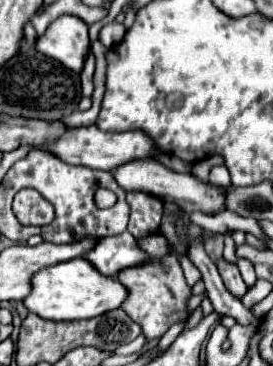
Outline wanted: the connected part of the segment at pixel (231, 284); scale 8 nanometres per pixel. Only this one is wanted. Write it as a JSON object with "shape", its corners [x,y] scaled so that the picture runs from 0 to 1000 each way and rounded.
{"shape":[[[817,699],[795,705],[795,732],[802,732],[802,749],[824,770],[824,781],[846,792],[853,809],[890,809],[905,798],[905,776],[890,776],[890,760],[875,754],[875,732],[868,721],[853,716],[832,716]]]}

